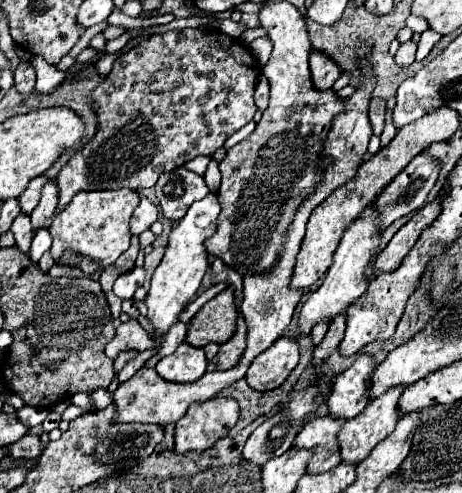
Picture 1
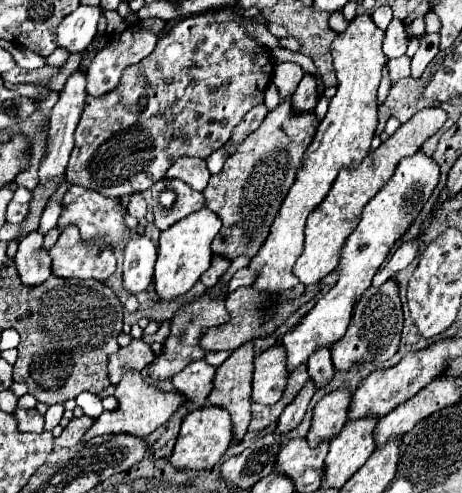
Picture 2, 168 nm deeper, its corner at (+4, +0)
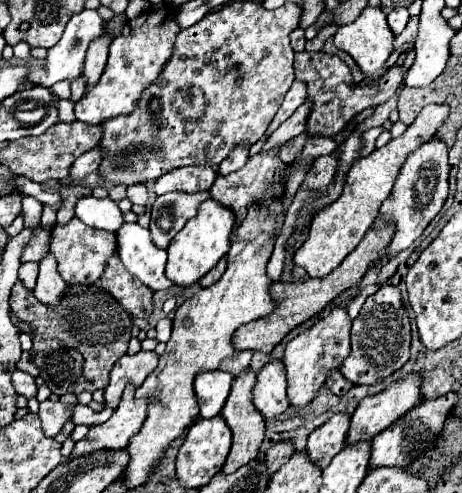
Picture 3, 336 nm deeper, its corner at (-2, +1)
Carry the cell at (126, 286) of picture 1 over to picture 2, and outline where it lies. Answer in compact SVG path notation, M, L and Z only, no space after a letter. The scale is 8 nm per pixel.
M132 234L124 248L124 288L132 294L144 292L154 276L158 250L146 234Z

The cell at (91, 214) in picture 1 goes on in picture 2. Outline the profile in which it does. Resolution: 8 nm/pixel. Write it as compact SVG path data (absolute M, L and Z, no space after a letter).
M72 186L64 196L64 210L62 210L62 216L58 220L58 228L64 230L66 226L74 224L80 228L84 242L102 238L106 244L110 244L114 248L116 242L122 240L124 214L126 214L126 208L120 204L118 198L106 198L94 190L84 188L84 186Z

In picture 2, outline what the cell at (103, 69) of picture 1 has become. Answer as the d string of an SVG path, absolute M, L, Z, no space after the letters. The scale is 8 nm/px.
M134 24L134 26L128 26L124 32L116 34L92 60L90 68L88 68L88 94L90 96L102 96L102 94L108 94L110 90L118 88L120 84L120 78L124 74L124 68L126 66L132 66L132 64L138 64L142 58L146 58L154 46L158 42L158 34L150 32L150 30L140 30L140 24Z

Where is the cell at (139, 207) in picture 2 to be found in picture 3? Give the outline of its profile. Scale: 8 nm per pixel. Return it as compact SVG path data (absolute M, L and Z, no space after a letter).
M144 183L140 185L130 185L128 187L128 199L132 201L132 205L146 205L148 203L148 189Z

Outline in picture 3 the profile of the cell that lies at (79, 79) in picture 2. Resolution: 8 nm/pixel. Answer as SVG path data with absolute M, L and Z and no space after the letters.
M102 33L98 41L92 41L92 45L88 47L86 61L84 61L84 73L82 73L82 77L86 77L86 91L90 91L100 81L100 75L104 73L110 43L112 43L112 37Z

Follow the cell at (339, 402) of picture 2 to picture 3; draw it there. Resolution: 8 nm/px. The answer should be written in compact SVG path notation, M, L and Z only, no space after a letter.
M334 413L324 425L314 429L308 437L308 457L320 465L326 467L332 457L346 445L346 433L350 427L350 415L348 413Z

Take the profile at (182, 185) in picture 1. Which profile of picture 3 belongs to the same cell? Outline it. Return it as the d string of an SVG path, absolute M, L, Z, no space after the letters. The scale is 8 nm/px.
M164 193L160 195L152 205L152 221L150 221L150 233L152 241L160 245L162 249L168 247L172 237L186 225L190 217L198 213L200 203L210 199L210 193Z

